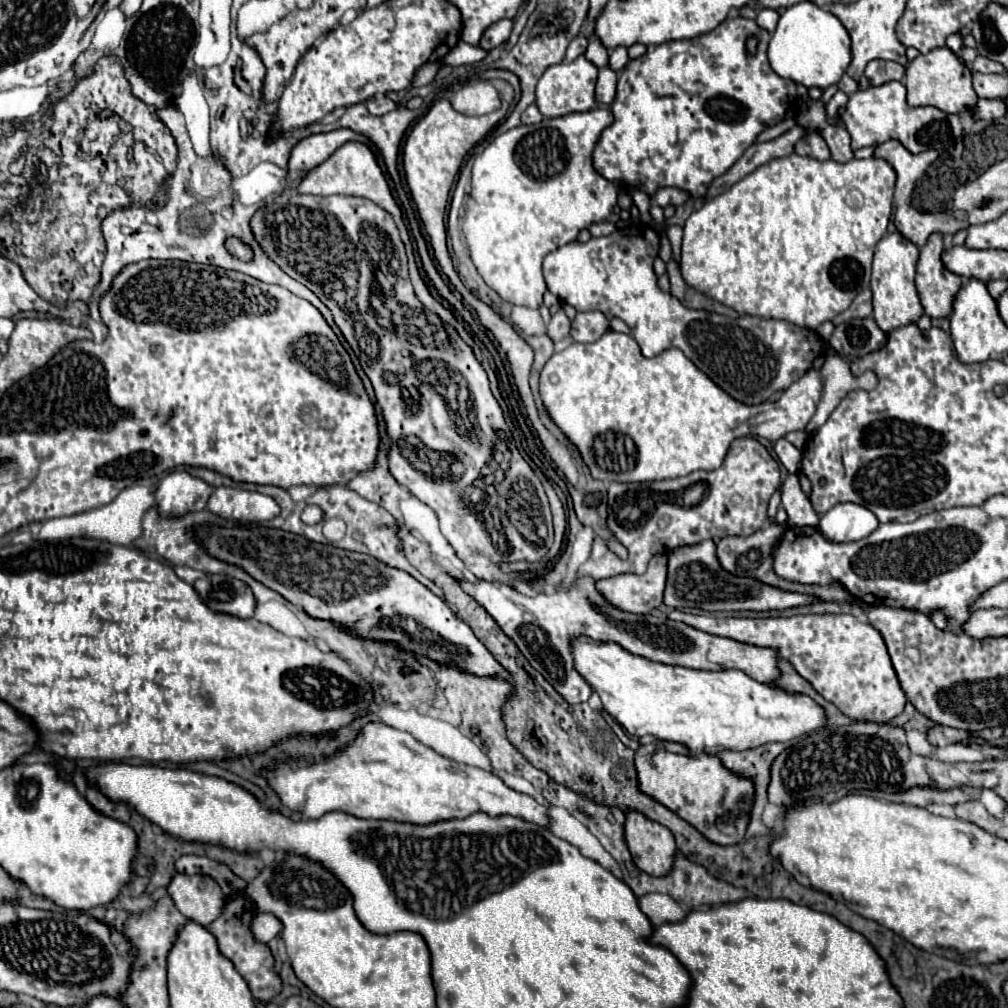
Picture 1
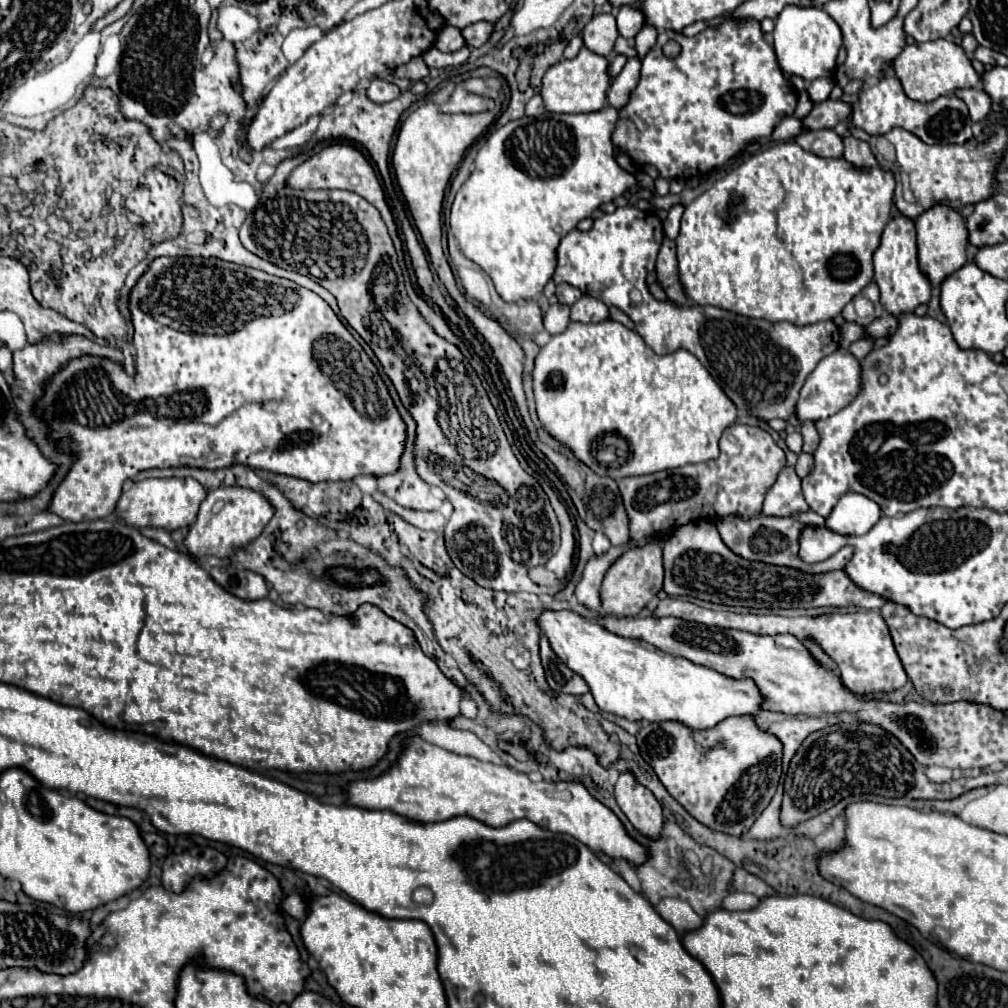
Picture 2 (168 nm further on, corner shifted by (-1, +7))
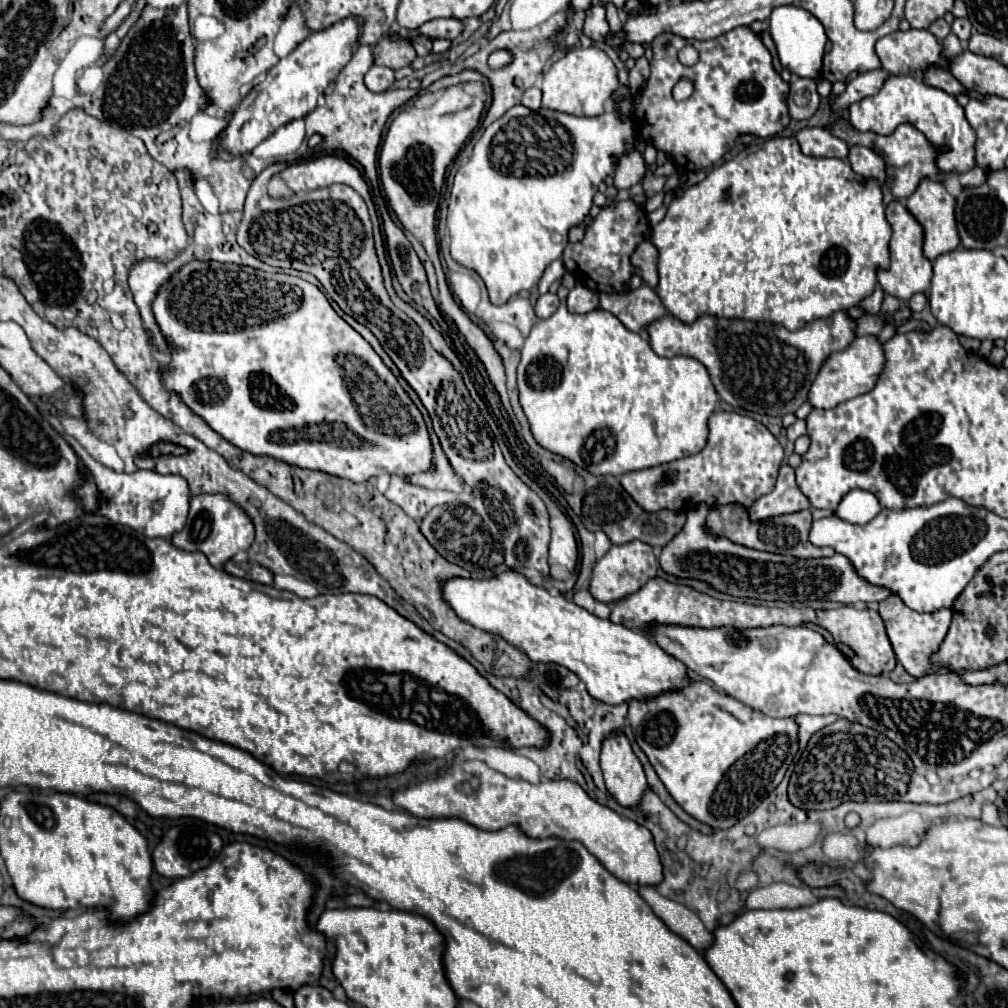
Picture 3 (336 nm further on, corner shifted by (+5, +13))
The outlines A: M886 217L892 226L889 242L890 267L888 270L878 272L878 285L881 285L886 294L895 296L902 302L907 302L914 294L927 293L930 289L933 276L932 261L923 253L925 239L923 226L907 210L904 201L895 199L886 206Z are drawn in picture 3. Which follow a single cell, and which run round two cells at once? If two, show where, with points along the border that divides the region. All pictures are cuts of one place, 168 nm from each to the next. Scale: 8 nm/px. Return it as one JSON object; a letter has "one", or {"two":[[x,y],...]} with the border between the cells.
{"A":"one"}

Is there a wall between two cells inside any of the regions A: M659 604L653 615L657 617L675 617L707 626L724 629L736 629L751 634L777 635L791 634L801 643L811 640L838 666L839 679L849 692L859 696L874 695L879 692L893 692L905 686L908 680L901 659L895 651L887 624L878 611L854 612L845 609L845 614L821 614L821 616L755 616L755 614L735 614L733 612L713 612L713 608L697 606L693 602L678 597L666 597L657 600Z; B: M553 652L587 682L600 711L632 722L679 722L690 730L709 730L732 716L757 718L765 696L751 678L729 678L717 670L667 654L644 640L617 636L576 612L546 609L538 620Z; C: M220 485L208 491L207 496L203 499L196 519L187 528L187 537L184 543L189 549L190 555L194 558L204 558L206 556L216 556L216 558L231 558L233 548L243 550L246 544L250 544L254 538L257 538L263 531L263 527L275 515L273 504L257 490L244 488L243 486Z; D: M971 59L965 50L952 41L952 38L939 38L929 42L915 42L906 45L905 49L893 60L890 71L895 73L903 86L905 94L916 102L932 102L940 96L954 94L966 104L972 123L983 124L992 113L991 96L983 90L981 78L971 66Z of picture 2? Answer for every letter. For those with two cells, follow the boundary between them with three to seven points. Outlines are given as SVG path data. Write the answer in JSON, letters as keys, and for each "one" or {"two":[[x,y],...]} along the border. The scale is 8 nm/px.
{"A":"one","B":"one","C":"one","D":{"two":[[980,84],[973,87],[959,88],[954,93]]}}

